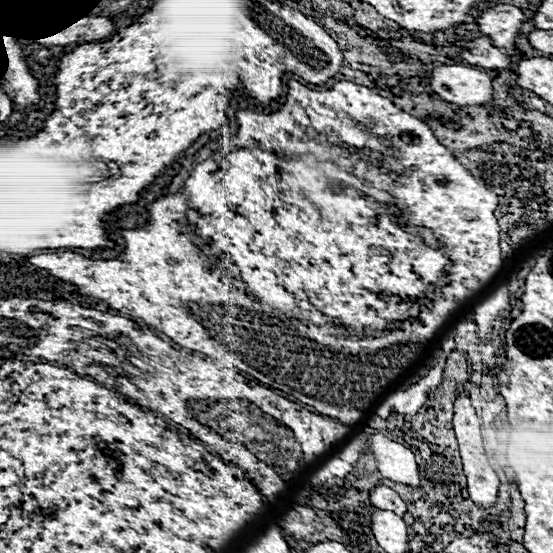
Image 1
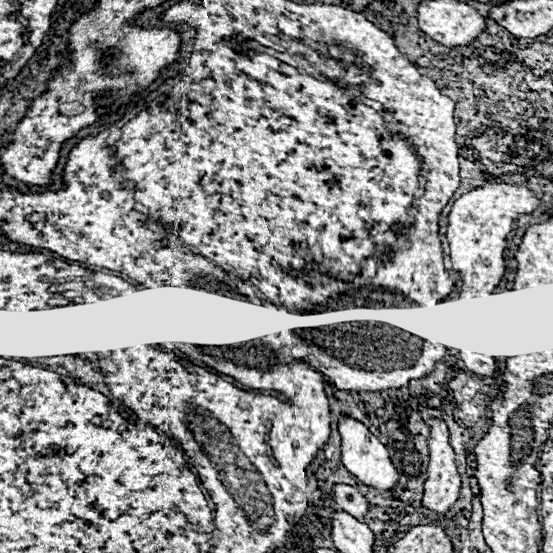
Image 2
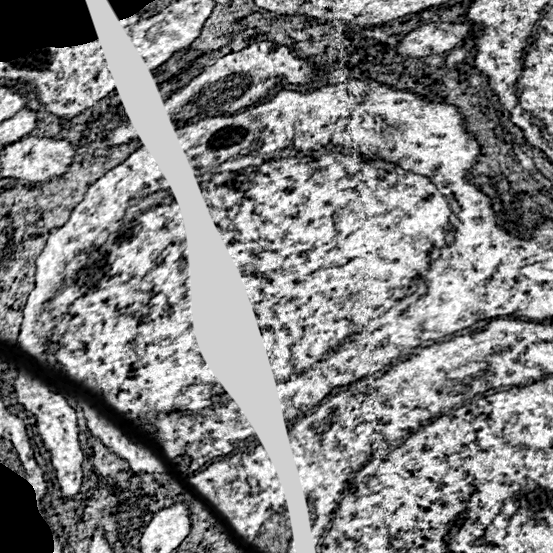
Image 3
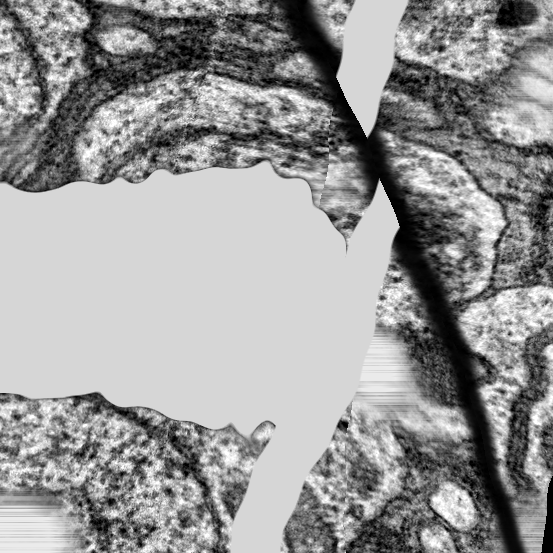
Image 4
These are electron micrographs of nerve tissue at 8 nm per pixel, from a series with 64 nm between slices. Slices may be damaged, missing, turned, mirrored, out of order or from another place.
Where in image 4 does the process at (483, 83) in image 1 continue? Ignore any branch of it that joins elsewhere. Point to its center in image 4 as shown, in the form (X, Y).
(530, 124)

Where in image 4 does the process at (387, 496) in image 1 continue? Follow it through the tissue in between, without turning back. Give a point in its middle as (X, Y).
(436, 541)

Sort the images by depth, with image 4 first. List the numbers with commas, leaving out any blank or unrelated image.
4, 3, 2, 1

